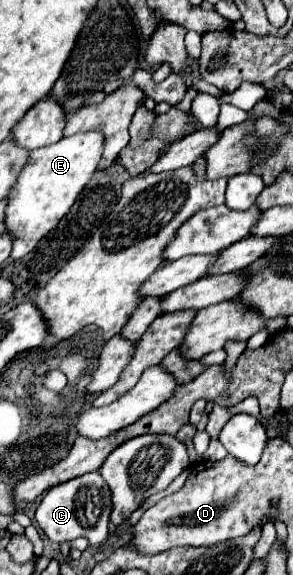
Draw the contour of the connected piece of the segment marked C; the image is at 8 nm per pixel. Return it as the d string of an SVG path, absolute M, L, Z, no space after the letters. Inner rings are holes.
M94 471L48 489L36 509L36 521L40 529L46 533L46 537L54 543L84 537L88 539L90 547L98 547L108 537L108 523L112 513L110 509L112 509L112 491L108 489L108 483L102 479L102 475Z

